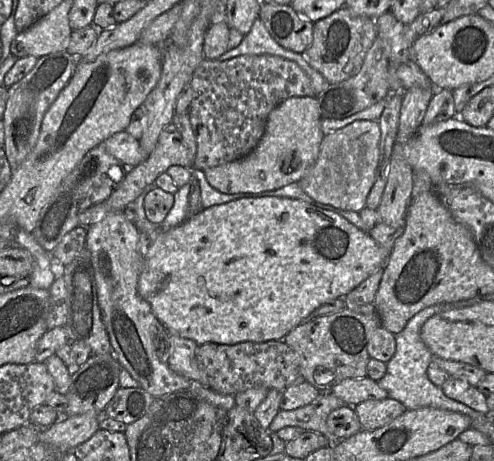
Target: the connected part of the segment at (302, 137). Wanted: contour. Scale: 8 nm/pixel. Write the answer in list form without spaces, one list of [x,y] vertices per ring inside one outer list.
[[[291,97],[270,112],[265,132],[251,153],[239,160],[207,168],[204,174],[213,188],[225,194],[277,190],[298,182],[311,170],[323,137],[316,97]]]

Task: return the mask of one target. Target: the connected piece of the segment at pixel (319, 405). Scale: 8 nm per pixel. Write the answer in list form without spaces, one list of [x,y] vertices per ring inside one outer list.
[[[321,393],[306,406],[288,411],[280,410],[269,425],[269,431],[276,433],[284,427],[292,426],[329,436],[327,417],[333,410],[343,405],[347,404],[333,394]]]

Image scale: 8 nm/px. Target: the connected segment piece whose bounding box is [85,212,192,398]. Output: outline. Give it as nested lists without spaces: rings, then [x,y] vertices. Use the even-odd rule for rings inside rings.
[[[112,212],[87,227],[85,247],[91,254],[101,318],[112,353],[121,368],[126,369],[139,387],[154,398],[188,390],[192,381],[173,372],[161,354],[164,326],[153,314],[150,304],[138,294],[144,242],[130,215],[126,212]]]

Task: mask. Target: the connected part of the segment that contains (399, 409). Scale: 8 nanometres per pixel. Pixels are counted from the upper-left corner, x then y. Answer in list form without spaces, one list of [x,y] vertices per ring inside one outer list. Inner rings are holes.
[[[388,397],[382,400],[367,400],[355,406],[362,430],[378,429],[401,416],[406,407],[398,400]]]

